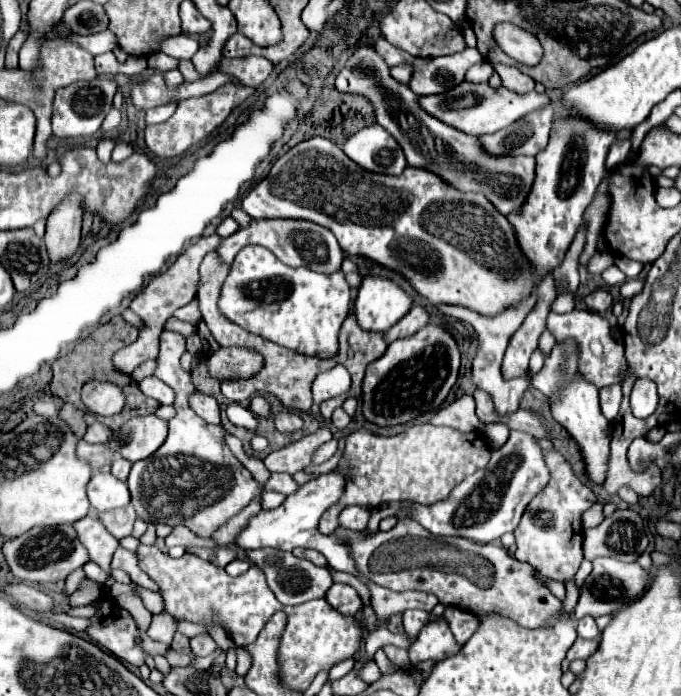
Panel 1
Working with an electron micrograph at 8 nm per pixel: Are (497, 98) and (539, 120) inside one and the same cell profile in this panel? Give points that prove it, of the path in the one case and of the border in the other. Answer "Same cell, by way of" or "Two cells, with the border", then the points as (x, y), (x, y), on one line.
Two cells, with the border (479, 138), (508, 127), (511, 123), (517, 122), (517, 119), (525, 118), (525, 115), (528, 115), (531, 111), (545, 108), (550, 102)

